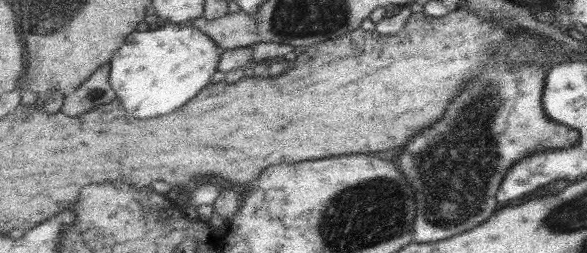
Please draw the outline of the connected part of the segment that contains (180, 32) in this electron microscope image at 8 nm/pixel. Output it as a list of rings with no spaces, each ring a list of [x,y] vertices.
[[[166,22],[156,30],[142,28],[128,36],[121,52],[113,58],[112,85],[133,116],[147,120],[177,112],[204,91],[219,72],[221,54],[225,52],[219,47],[212,36],[191,22]]]

